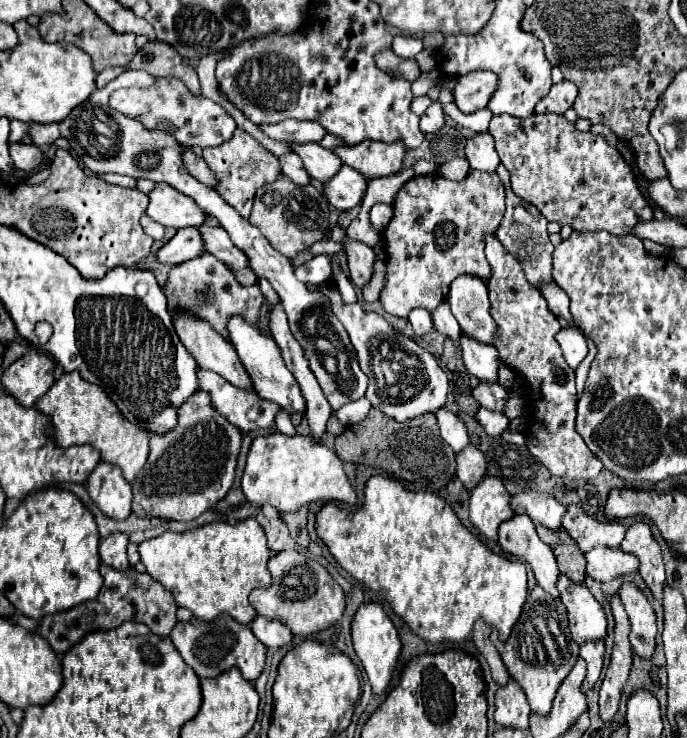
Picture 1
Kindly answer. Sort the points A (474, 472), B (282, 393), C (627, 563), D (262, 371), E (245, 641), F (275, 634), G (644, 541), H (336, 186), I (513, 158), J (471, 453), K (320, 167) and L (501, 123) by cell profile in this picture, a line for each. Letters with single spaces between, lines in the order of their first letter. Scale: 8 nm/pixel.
A J
B D
C
E
F
G
H
I L
K

